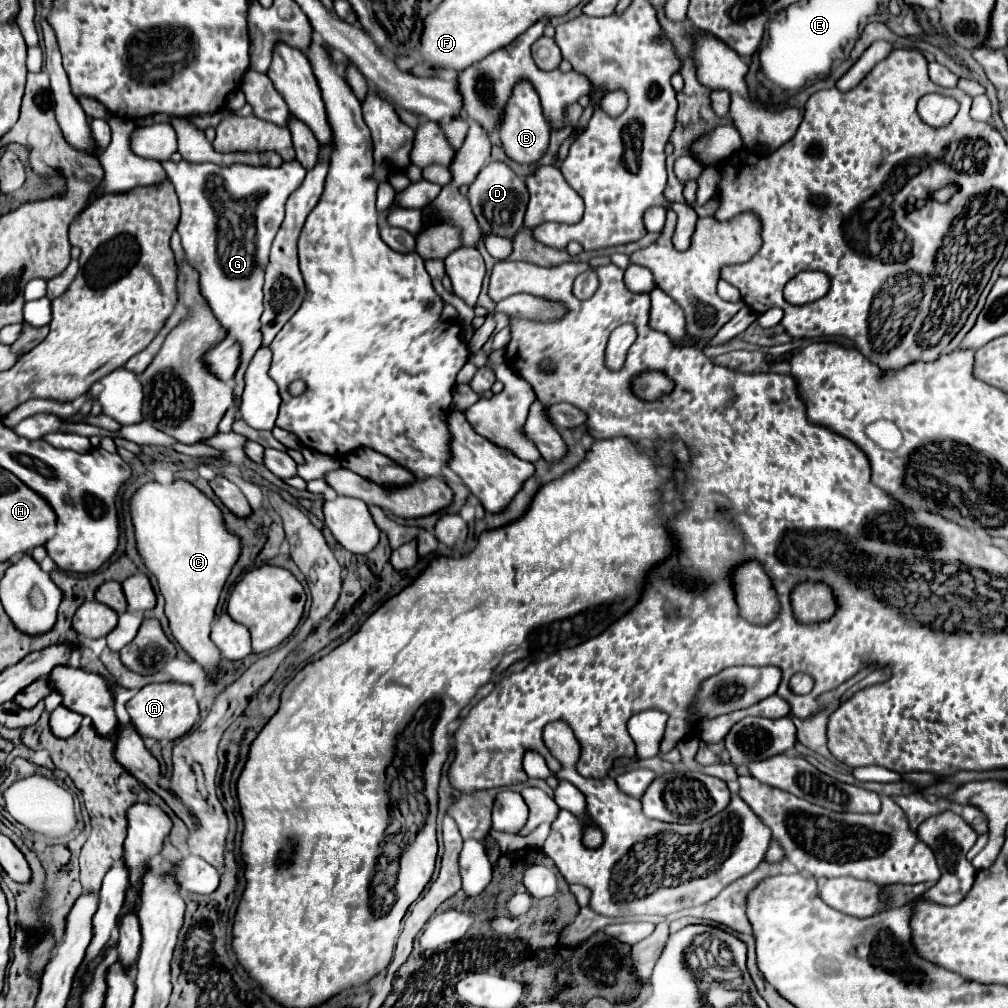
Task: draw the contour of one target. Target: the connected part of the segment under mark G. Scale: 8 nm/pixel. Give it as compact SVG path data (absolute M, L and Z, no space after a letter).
M297 160L283 162L279 168L257 168L233 164L229 168L217 164L163 162L181 204L179 234L189 264L199 274L199 288L213 316L241 346L241 364L235 372L235 406L241 406L243 374L261 348L261 312L263 312L263 280L269 260L271 242L285 218L285 202L295 192L305 170Z

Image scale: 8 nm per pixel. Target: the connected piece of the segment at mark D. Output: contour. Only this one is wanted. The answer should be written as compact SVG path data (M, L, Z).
M503 162L487 164L479 172L477 180L469 186L467 196L471 202L473 214L485 234L513 238L517 234L517 230L523 226L523 216L525 216L525 208L529 202L529 192L527 192L525 182L521 178L517 178L515 172L509 166L505 166Z

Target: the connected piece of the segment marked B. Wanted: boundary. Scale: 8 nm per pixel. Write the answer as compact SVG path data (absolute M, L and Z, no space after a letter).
M519 82L513 88L511 100L507 104L507 112L505 112L505 116L501 120L501 126L497 130L499 138L501 138L501 144L503 144L503 150L505 150L507 158L511 158L513 162L517 162L517 164L535 164L547 154L549 128L547 128L547 122L545 122L541 112L543 110L541 110L537 92L531 88L531 84Z

